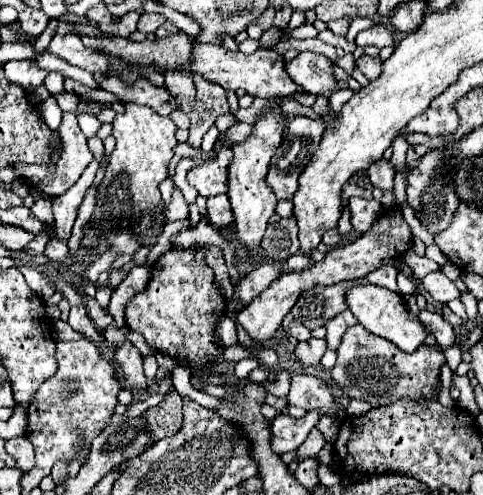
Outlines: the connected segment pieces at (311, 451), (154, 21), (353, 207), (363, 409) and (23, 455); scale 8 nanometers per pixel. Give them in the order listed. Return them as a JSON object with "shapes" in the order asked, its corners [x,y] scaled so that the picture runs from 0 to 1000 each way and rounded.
{"shapes":[[[[650,865],[638,877],[629,895],[615,907],[617,927],[652,925],[660,911],[675,899],[667,875]]],[[[294,26],[290,30],[290,42],[286,42],[286,63],[294,67],[319,67],[335,46],[344,42],[340,30],[327,30],[327,26]]],[[[749,398],[725,402],[725,451],[737,471],[758,471],[770,451],[791,434],[791,414],[783,406],[758,406]]],[[[729,806],[725,810],[725,818],[716,822],[716,830],[720,830],[720,838],[754,838],[754,834],[762,834],[770,822],[766,822],[766,814],[762,810],[754,810],[754,806]]],[[[54,883],[17,887],[12,891],[12,915],[29,923],[33,943],[46,956],[58,956],[66,947],[66,939],[70,939],[70,907],[66,907],[66,895]]]]}

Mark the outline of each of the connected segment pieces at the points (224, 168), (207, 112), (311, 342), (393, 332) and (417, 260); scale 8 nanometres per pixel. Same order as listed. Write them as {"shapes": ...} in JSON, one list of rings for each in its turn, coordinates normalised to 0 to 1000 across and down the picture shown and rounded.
{"shapes":[[[[464,297],[422,333],[410,333],[389,345],[389,370],[418,394],[439,398],[451,390],[472,390],[472,333],[480,325],[480,301]]],[[[402,147],[402,168],[406,168],[406,220],[398,228],[389,228],[393,236],[393,277],[389,289],[393,293],[414,293],[418,273],[443,253],[451,232],[472,232],[476,216],[468,204],[468,188],[464,180],[455,180],[455,172],[439,168],[439,164],[422,164],[422,156],[414,156],[414,147]]],[[[642,681],[638,689],[625,689],[625,693],[613,697],[613,705],[605,713],[605,725],[621,729],[629,741],[634,737],[658,737],[675,705],[679,705],[675,685],[650,685],[650,681]]],[[[741,576],[741,580],[729,580],[716,596],[716,612],[720,612],[720,624],[733,632],[733,640],[774,677],[783,681],[795,681],[812,693],[820,693],[832,709],[861,709],[865,697],[878,693],[882,685],[882,665],[878,657],[870,653],[865,636],[849,632],[836,616],[836,604],[828,592],[816,592],[816,588],[803,588],[795,580],[783,580],[783,576]]],[[[849,499],[849,503],[845,503],[828,523],[832,523],[849,543],[853,543],[853,552],[857,552],[861,564],[874,564],[874,560],[882,560],[886,552],[911,543],[911,535],[899,531],[899,527],[890,527],[886,519],[870,519],[870,515],[861,515],[853,499]]]]}

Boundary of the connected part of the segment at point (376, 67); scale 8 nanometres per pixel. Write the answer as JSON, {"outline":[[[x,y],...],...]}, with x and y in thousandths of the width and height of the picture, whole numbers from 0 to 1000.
{"outline":[[[745,111],[741,119],[737,119],[737,135],[766,160],[766,164],[774,164],[774,160],[783,160],[787,156],[787,147],[791,147],[791,119],[787,115],[766,115],[766,111]]]}

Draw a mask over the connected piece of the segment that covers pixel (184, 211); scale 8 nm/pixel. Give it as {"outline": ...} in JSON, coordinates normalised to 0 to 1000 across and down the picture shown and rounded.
{"outline":[[[362,376],[356,394],[356,406],[352,414],[346,416],[342,426],[342,438],[346,446],[360,448],[389,440],[389,434],[389,412],[381,404],[381,398],[373,384]]]}

